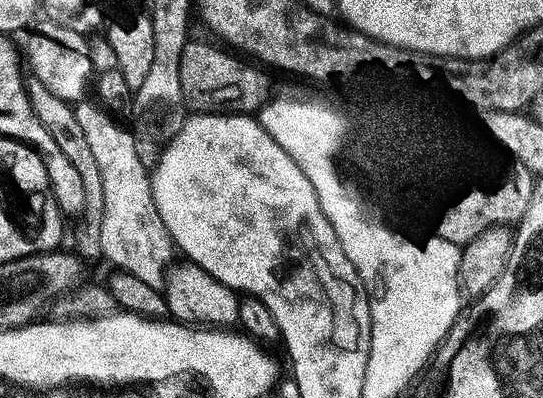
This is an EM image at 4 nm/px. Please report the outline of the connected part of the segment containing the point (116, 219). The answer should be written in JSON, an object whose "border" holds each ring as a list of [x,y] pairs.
{"border":[[[85,100],[76,107],[78,122],[87,136],[91,153],[103,176],[106,212],[103,216],[102,252],[104,261],[117,266],[118,271],[143,280],[154,292],[166,285],[166,277],[174,265],[173,237],[159,216],[159,208],[153,195],[153,179],[150,169],[140,159],[136,140],[126,127],[120,126],[104,106]]]}

